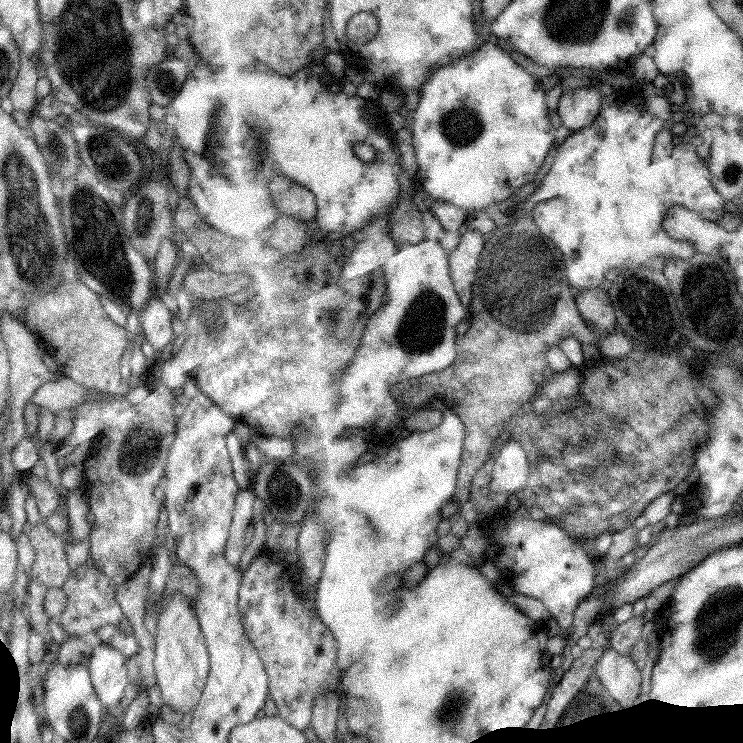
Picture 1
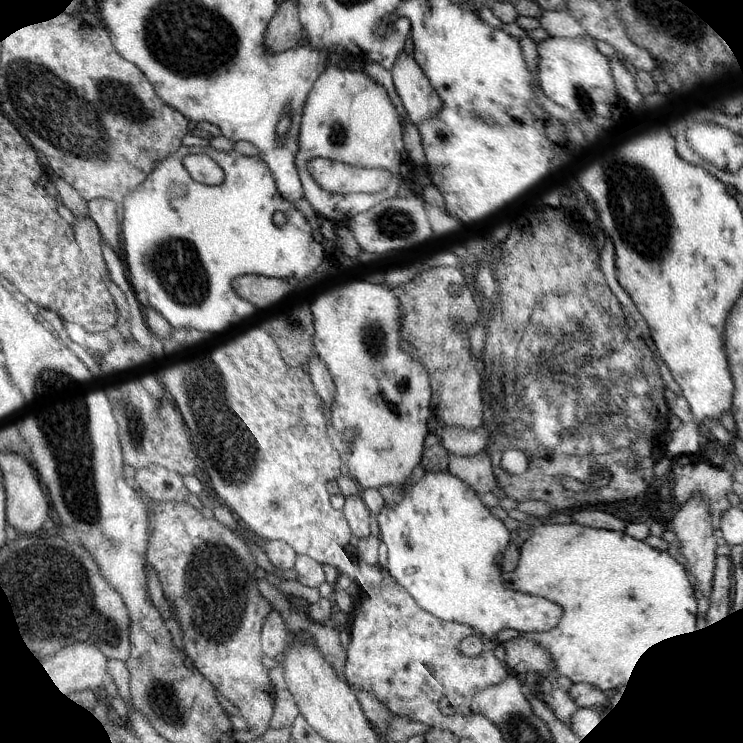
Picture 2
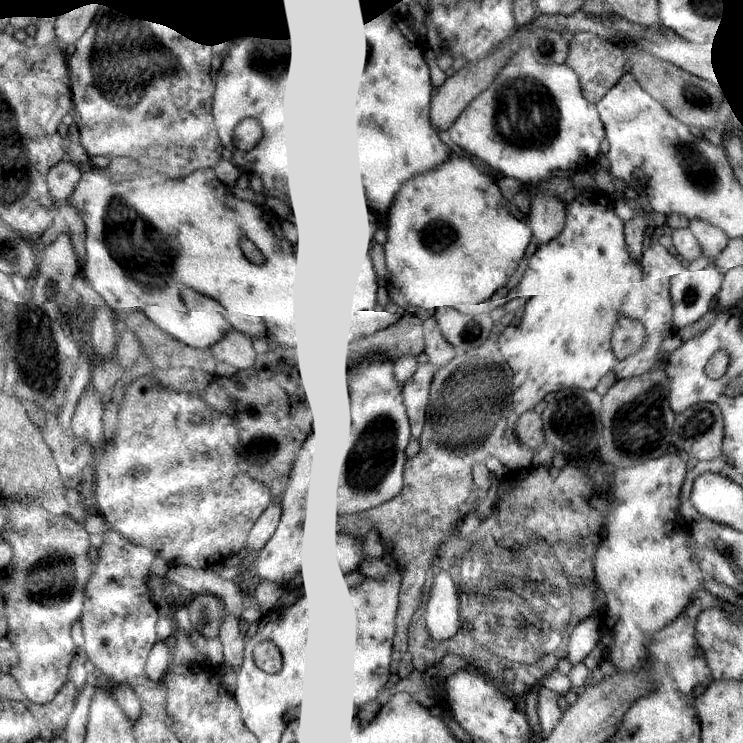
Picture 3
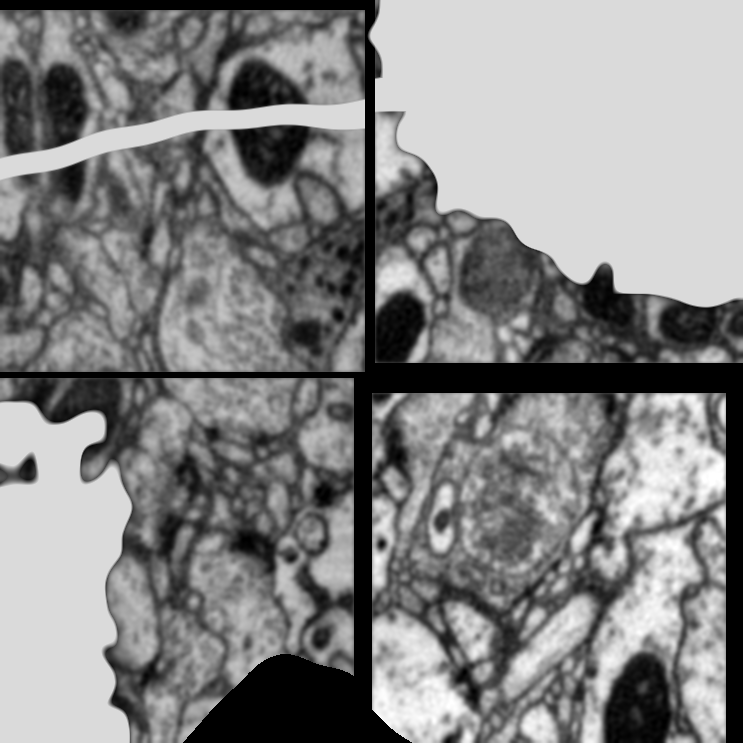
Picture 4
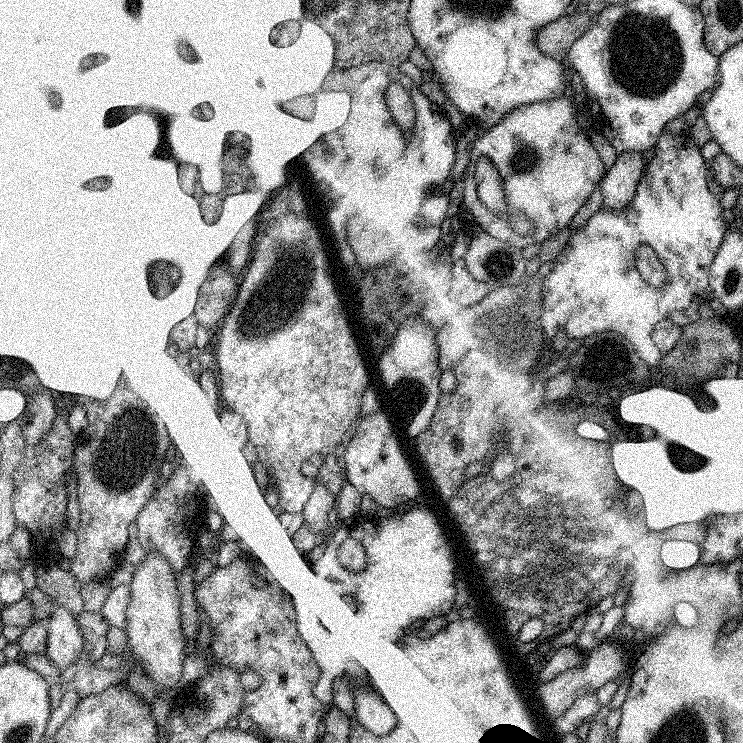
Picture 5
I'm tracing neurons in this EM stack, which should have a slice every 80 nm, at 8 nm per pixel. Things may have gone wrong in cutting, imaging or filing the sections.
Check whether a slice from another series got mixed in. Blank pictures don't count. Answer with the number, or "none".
none

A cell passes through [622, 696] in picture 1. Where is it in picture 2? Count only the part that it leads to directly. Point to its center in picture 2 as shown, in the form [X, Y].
[739, 528]

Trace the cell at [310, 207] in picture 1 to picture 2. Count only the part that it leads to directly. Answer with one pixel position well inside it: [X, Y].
[266, 294]

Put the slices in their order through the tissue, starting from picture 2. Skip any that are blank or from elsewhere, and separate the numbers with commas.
2, 5, 4, 3, 1

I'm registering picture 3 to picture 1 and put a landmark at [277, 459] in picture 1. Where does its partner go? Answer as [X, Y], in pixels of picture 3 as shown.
[197, 587]

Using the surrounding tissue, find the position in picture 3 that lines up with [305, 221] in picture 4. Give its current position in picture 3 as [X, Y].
[242, 341]

